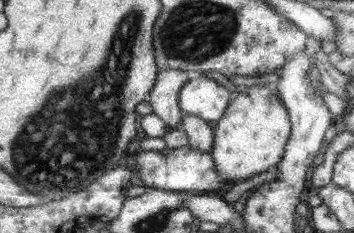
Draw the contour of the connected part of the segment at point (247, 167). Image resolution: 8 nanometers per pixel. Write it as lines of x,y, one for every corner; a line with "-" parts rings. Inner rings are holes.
278,82
244,88
230,103
224,117
215,125
215,144
211,154
219,175
229,184
277,167
284,160
292,133
292,119
278,89

